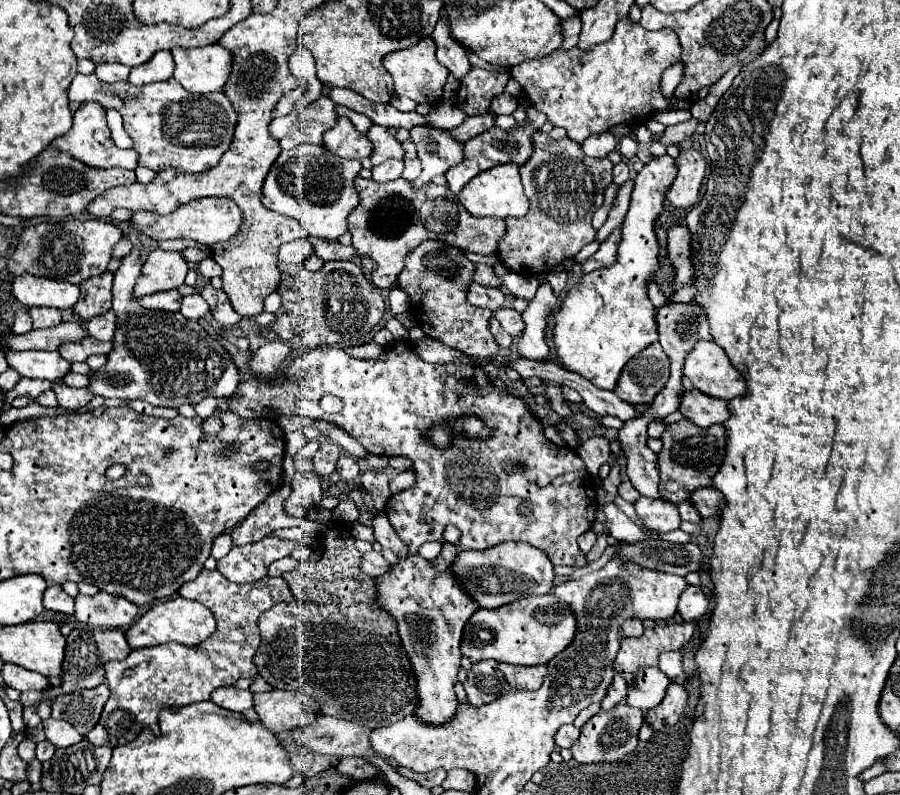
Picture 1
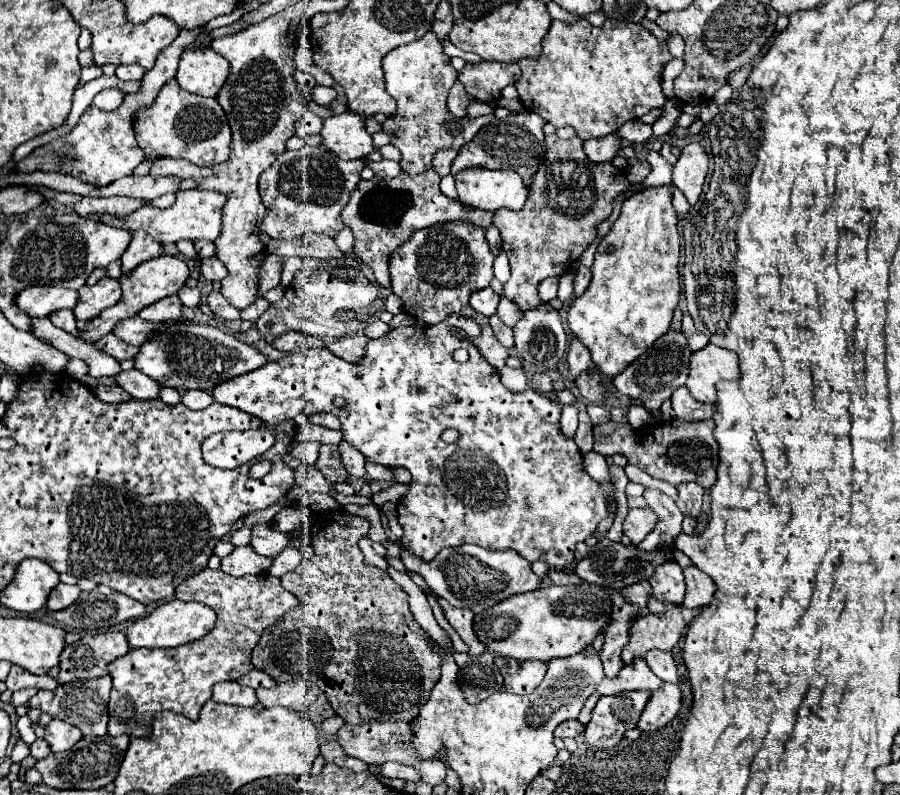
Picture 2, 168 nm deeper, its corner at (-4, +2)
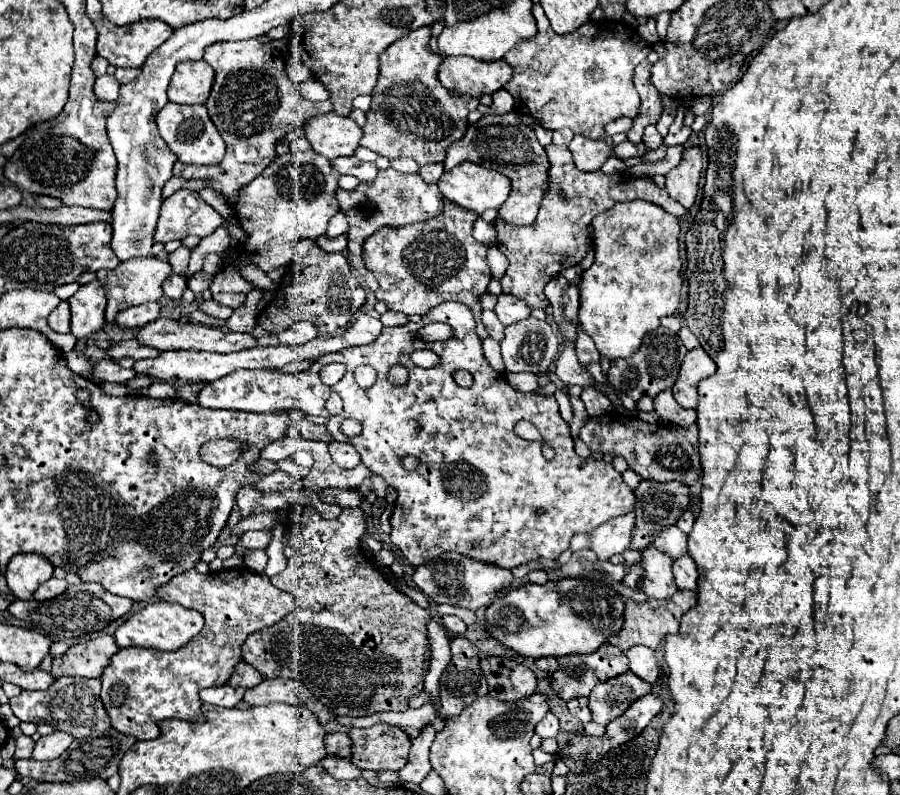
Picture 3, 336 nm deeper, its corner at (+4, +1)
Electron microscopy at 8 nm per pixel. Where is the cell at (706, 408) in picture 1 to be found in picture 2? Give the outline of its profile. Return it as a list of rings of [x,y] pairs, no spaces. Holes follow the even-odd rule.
[[[678,387],[672,393],[672,409],[676,411],[676,415],[684,421],[708,421],[714,417],[716,407],[714,403],[702,403],[696,401],[686,387]]]

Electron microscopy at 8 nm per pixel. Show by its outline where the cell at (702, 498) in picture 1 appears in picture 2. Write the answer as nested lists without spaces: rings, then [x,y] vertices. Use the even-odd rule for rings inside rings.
[[[682,483],[678,487],[678,501],[676,505],[684,515],[694,515],[698,517],[702,513],[702,501],[704,501],[704,489],[696,483]]]

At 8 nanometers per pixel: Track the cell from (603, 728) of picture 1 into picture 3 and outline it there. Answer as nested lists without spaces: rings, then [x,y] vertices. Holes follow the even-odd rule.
[[[632,672],[608,678],[608,682],[596,686],[588,696],[592,720],[606,726],[612,718],[624,714],[634,700],[650,694],[650,690],[652,686]]]

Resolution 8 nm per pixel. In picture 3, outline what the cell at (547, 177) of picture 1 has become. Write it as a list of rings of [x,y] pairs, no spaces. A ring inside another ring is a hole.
[[[546,146],[546,154],[550,160],[550,188],[540,204],[540,212],[534,226],[508,226],[502,220],[496,220],[496,244],[510,260],[510,266],[504,274],[502,290],[516,298],[522,298],[530,308],[546,308],[550,302],[544,296],[544,286],[562,270],[576,266],[586,252],[590,250],[590,232],[588,226],[594,216],[610,210],[616,202],[628,200],[648,200],[662,206],[672,216],[682,216],[686,210],[674,202],[668,192],[654,184],[652,178],[636,178],[632,174],[622,172],[606,176],[598,172],[580,172],[572,162],[572,154],[566,146]],[[622,184],[622,196],[620,196]]]

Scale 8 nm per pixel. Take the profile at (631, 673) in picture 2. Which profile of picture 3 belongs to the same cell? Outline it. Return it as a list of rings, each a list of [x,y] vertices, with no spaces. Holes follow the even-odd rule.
[[[604,644],[600,646],[598,652],[590,654],[580,654],[580,656],[564,656],[564,658],[556,658],[558,660],[558,670],[554,674],[550,674],[550,686],[552,690],[564,700],[572,700],[572,698],[580,698],[580,696],[588,696],[592,692],[592,688],[600,682],[606,682],[612,676],[618,676],[622,672],[628,672],[628,660],[626,656],[612,644]]]

